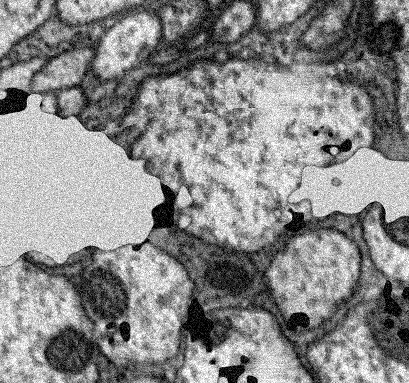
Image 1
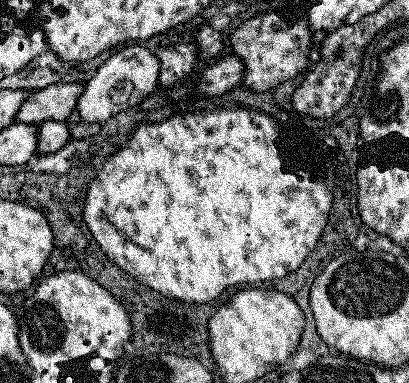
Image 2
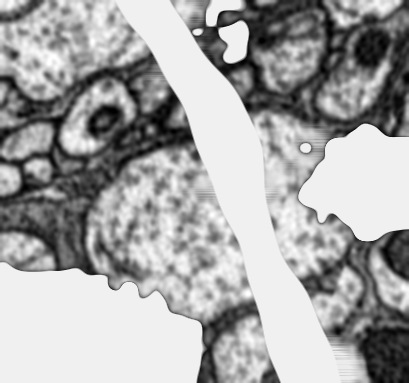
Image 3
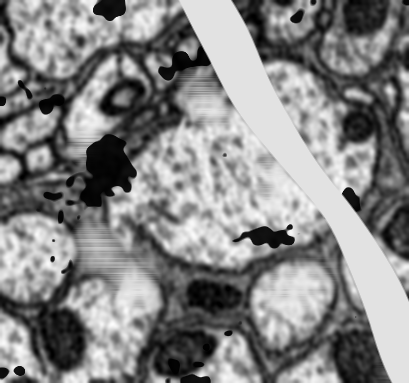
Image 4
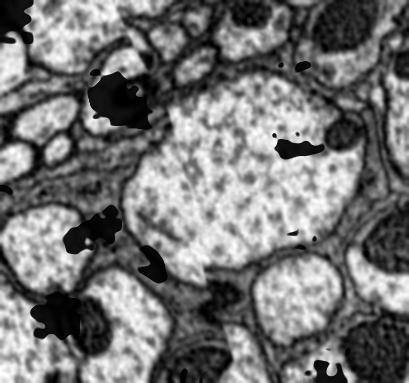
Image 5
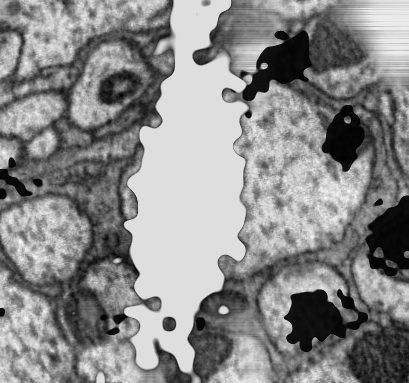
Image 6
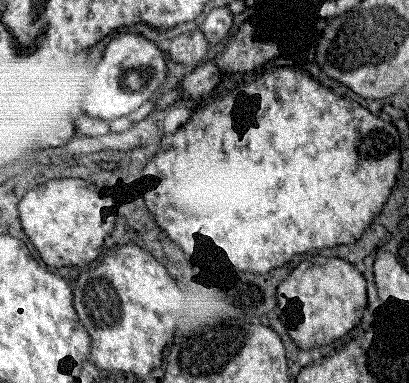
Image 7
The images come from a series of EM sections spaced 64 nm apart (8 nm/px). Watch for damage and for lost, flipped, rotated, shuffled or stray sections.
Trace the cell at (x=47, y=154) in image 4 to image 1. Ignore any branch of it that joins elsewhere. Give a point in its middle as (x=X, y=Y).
(x=70, y=101)

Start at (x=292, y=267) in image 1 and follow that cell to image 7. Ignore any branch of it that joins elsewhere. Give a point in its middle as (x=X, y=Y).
(x=322, y=299)

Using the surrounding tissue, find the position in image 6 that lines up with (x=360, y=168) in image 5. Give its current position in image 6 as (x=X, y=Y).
(x=364, y=178)

